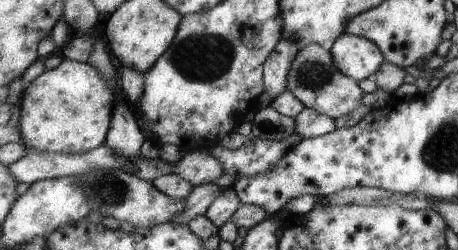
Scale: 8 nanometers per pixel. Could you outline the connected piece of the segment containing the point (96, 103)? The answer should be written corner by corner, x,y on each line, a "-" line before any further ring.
65,57
60,66
46,70
24,90
20,103
23,142
33,151
87,153
107,142
120,90
96,65

